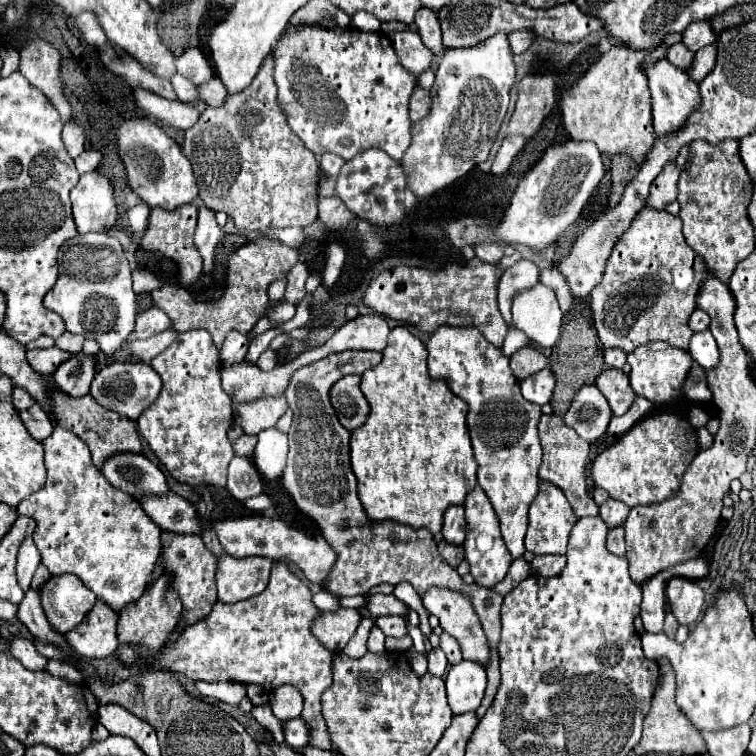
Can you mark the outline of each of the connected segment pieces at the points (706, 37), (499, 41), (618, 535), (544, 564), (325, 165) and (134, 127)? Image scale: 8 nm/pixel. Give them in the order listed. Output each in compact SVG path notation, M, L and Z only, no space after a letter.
M696 21L692 25L688 25L684 31L682 31L682 43L690 49L690 51L698 51L710 43L716 41L716 35L710 27L708 21Z
M498 33L476 47L448 49L444 53L436 71L436 83L432 87L432 109L422 121L412 125L412 145L402 157L408 189L414 195L430 197L434 191L442 191L442 187L448 187L454 179L460 179L488 157L508 109L508 91L514 83L514 75L514 53L506 33Z
M614 527L608 529L608 537L606 537L606 549L614 555L624 555L624 527Z
M540 555L540 557L534 557L530 565L532 565L532 573L542 575L542 577L552 577L564 569L566 557L564 555Z
M324 153L324 155L320 157L320 169L322 169L326 175L330 175L330 177L336 177L336 175L340 173L340 169L342 169L344 163L346 163L346 161L344 161L342 157L332 155L332 153Z
M150 119L122 121L118 127L118 157L122 159L122 163L126 167L128 185L150 207L162 207L166 211L174 211L176 207L180 207L184 203L192 203L198 197L198 187L196 187L194 173L190 171L190 161L182 155L180 145L174 139L170 139L154 121L150 121Z

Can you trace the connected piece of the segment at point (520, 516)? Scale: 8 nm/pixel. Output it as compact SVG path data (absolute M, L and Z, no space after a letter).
M440 327L430 335L430 341L426 345L428 349L428 369L432 379L446 381L448 389L456 393L462 401L468 403L468 431L474 447L474 459L478 463L478 483L486 491L498 521L500 531L506 541L508 551L514 559L524 555L524 535L528 525L528 507L534 501L534 495L538 493L538 467L542 463L542 449L538 439L538 419L540 419L540 407L526 401L520 393L518 379L512 375L508 367L508 357L502 355L498 347L486 341L486 337L480 331L462 329L462 327Z

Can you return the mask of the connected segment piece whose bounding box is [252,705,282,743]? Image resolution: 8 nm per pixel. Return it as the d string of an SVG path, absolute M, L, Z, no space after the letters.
M268 705L254 707L254 709L252 709L252 715L254 715L254 719L256 719L262 727L268 727L268 731L272 731L272 735L278 737L280 743L282 743L282 727L278 727L278 719L274 717L274 713L270 711Z

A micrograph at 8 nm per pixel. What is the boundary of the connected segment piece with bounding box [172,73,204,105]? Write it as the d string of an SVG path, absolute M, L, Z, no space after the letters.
M174 73L174 77L172 77L172 87L174 87L176 97L178 97L180 101L184 101L184 103L200 103L200 105L204 105L202 99L200 99L200 95L198 95L196 85L190 83L190 81L186 81L182 75Z

